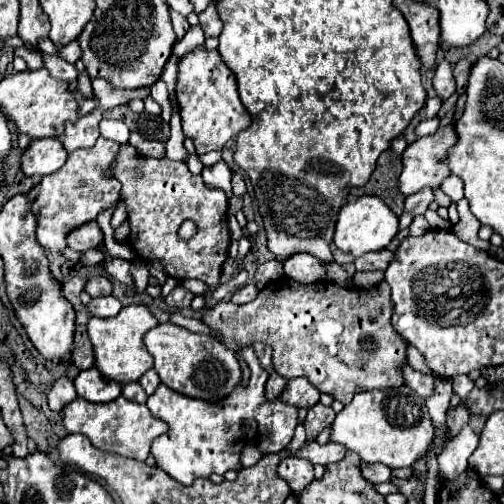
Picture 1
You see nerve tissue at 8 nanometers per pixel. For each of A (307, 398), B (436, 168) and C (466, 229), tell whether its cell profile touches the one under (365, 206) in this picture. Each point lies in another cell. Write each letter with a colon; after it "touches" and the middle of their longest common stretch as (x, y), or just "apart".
A: apart
B: apart
C: apart

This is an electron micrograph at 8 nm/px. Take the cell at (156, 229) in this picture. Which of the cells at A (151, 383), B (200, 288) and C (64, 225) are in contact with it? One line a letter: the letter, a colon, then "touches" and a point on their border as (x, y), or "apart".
A: apart
B: touches (197, 279)
C: touches (115, 176)

